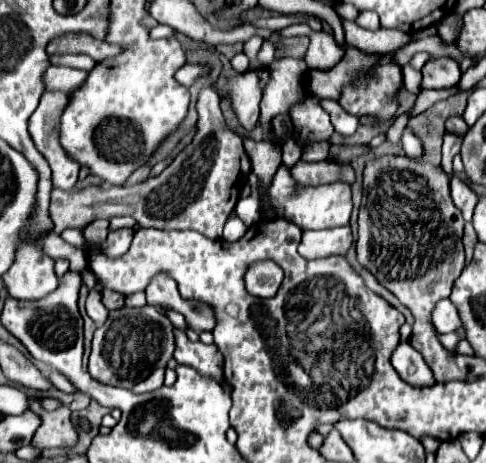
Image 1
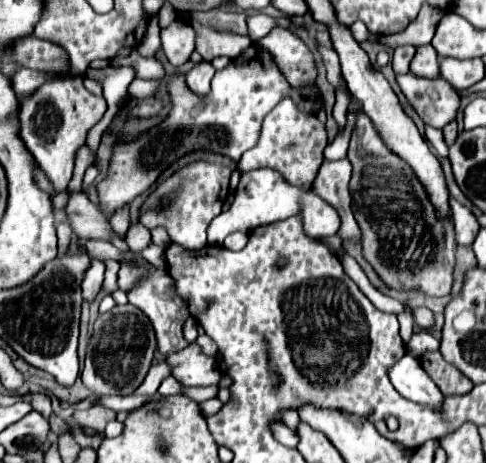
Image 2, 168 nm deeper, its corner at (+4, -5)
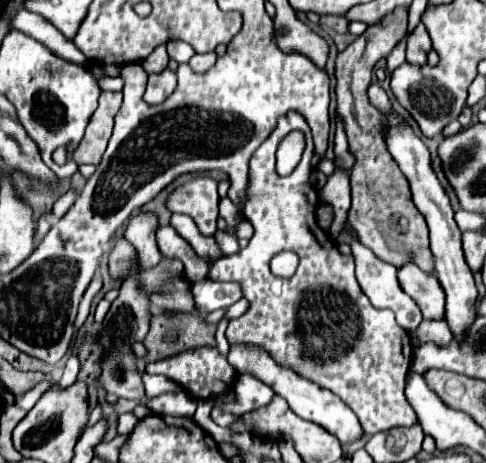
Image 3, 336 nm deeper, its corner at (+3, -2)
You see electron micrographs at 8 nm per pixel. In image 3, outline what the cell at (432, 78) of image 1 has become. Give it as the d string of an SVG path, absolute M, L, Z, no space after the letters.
M417 24L415 30L407 36L407 62L423 66L429 50L431 50L431 38L425 26Z

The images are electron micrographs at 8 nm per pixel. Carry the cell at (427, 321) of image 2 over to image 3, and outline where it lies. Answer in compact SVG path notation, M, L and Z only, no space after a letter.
M345 230L341 232L339 242L347 242L347 244L351 244L351 248L353 248L353 258L355 258L357 282L359 282L361 290L365 292L365 296L371 300L371 304L373 304L375 308L389 308L389 310L393 310L395 316L397 316L397 324L399 324L401 328L405 328L407 332L415 330L415 326L419 326L419 322L423 320L423 316L419 314L419 308L415 306L415 302L411 302L411 298L407 298L407 294L403 294L399 282L397 282L395 266L385 264L383 260L375 258L375 254L373 254L369 248L365 248L357 238L351 238Z

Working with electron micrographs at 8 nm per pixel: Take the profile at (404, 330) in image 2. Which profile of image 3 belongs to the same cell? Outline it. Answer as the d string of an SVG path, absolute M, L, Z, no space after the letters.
M405 262L397 268L397 280L403 292L409 294L421 308L425 320L443 320L445 292L435 274L427 274L417 264Z

